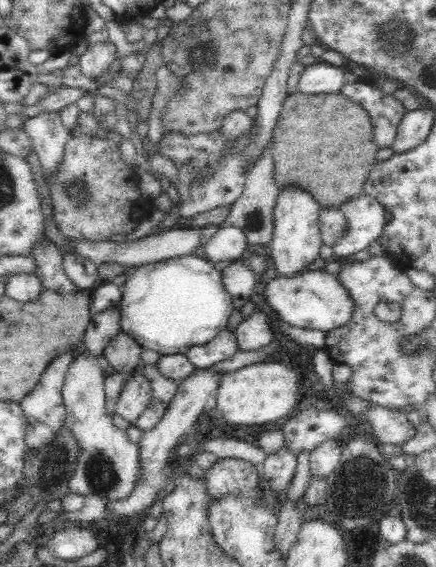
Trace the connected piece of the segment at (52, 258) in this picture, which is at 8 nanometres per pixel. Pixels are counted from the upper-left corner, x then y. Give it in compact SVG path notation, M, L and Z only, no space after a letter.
M43 242L31 252L37 270L35 274L41 281L43 290L52 290L57 294L71 294L77 289L67 276L63 266L63 253L50 242Z

